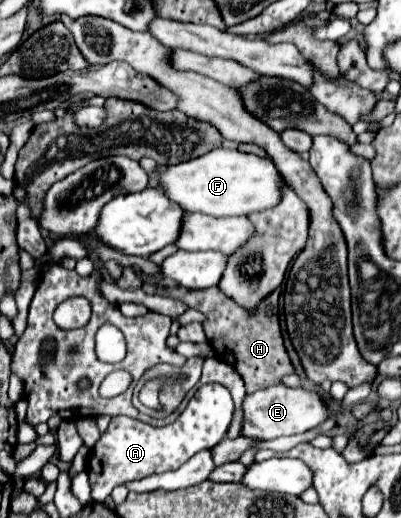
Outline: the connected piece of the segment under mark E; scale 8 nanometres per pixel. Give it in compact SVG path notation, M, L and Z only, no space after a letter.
M283 384L261 388L253 394L247 394L241 408L243 408L241 436L253 440L271 440L279 436L301 434L311 428L317 428L329 418L327 400L323 400L317 392L309 392L303 388L287 388Z

